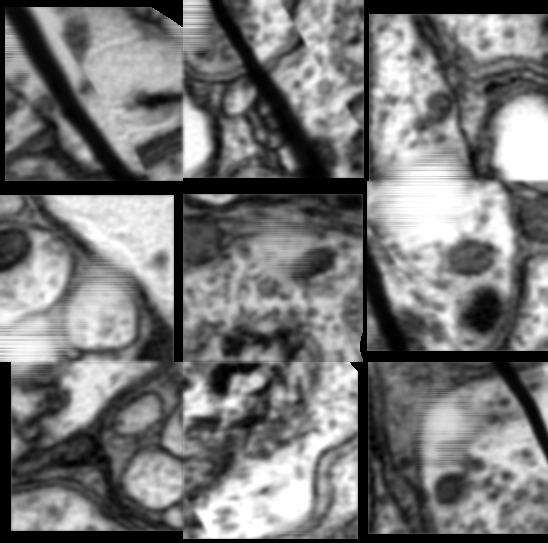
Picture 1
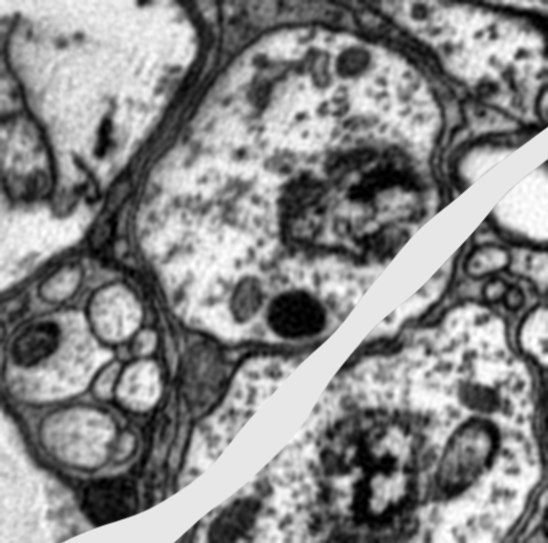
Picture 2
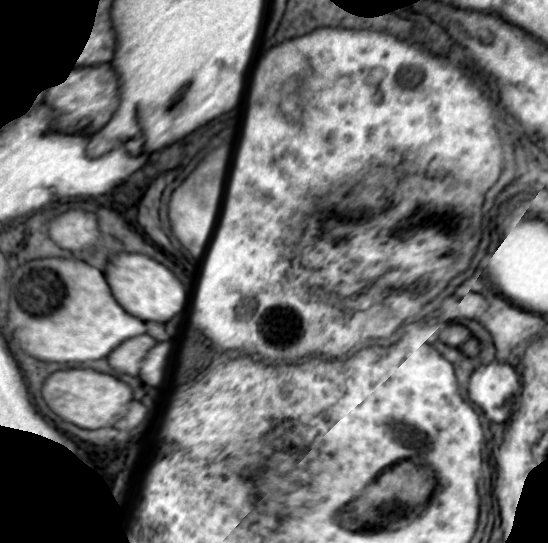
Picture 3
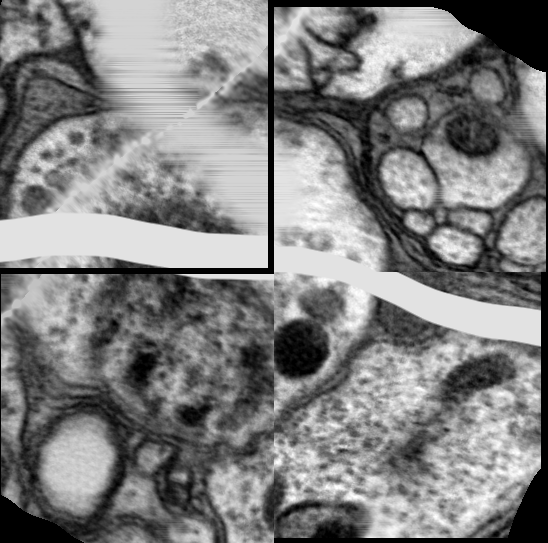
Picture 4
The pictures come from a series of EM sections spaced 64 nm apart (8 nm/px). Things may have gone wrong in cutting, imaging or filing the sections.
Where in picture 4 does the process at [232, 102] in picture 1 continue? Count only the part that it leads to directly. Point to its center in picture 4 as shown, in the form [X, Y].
[153, 455]

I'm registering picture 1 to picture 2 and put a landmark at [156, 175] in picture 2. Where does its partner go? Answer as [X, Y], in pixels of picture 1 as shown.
[182, 158]

